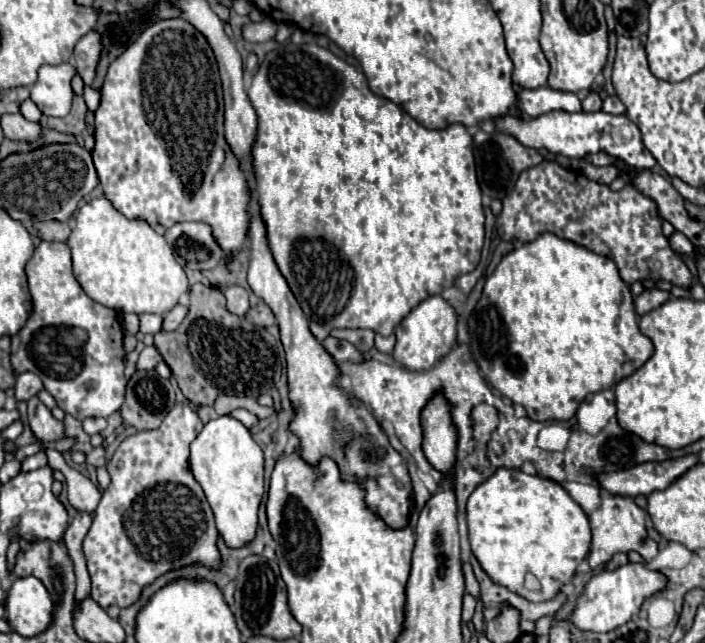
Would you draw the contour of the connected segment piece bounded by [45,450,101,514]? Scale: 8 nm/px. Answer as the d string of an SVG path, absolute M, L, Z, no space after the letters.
M45 450L49 464L59 470L65 476L67 482L67 500L75 510L83 510L83 512L95 512L99 498L101 498L101 490L81 472L69 468L61 456L61 452L57 450Z

